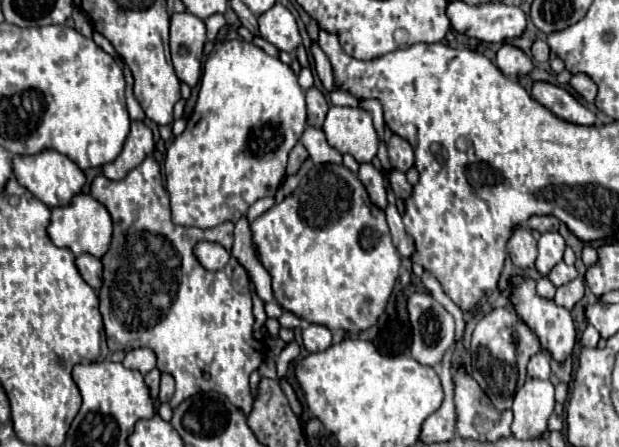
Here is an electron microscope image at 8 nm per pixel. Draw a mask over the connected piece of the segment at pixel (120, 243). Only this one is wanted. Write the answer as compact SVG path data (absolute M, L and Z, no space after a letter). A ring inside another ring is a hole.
M153 155L145 157L135 169L131 169L121 181L111 181L107 179L105 175L99 175L91 181L91 195L95 199L99 199L99 203L103 203L111 215L111 221L113 221L113 237L111 239L111 245L109 245L109 251L101 257L101 263L103 263L103 285L99 287L97 291L97 297L99 297L99 311L101 311L101 317L103 317L103 323L105 323L105 339L107 339L107 347L109 351L131 351L131 349L137 349L137 347L149 347L155 351L157 355L157 369L161 373L169 373L173 375L175 379L175 395L171 399L171 407L175 409L183 399L195 395L195 391L219 391L223 393L231 403L235 403L235 407L239 407L243 413L251 411L251 389L249 389L249 375L263 363L263 343L261 341L255 341L251 331L253 331L253 313L251 313L251 283L249 283L249 277L245 273L245 269L237 263L237 259L229 259L229 263L225 265L225 269L219 269L219 271L207 271L205 267L201 267L201 263L197 261L197 257L193 255L193 249L199 241L213 241L213 243L219 243L223 245L227 251L231 251L231 245L233 245L233 223L231 221L225 221L217 227L211 227L211 229L197 229L197 227L181 227L181 225L175 225L169 217L169 193L167 189L163 187L163 181L161 181L161 171L159 171L159 163L153 159ZM203 371L207 371L211 377L209 381L203 379Z

